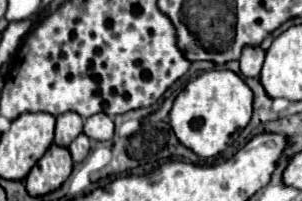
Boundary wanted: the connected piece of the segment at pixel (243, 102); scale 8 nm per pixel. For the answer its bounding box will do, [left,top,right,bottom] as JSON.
[171,69,253,157]

